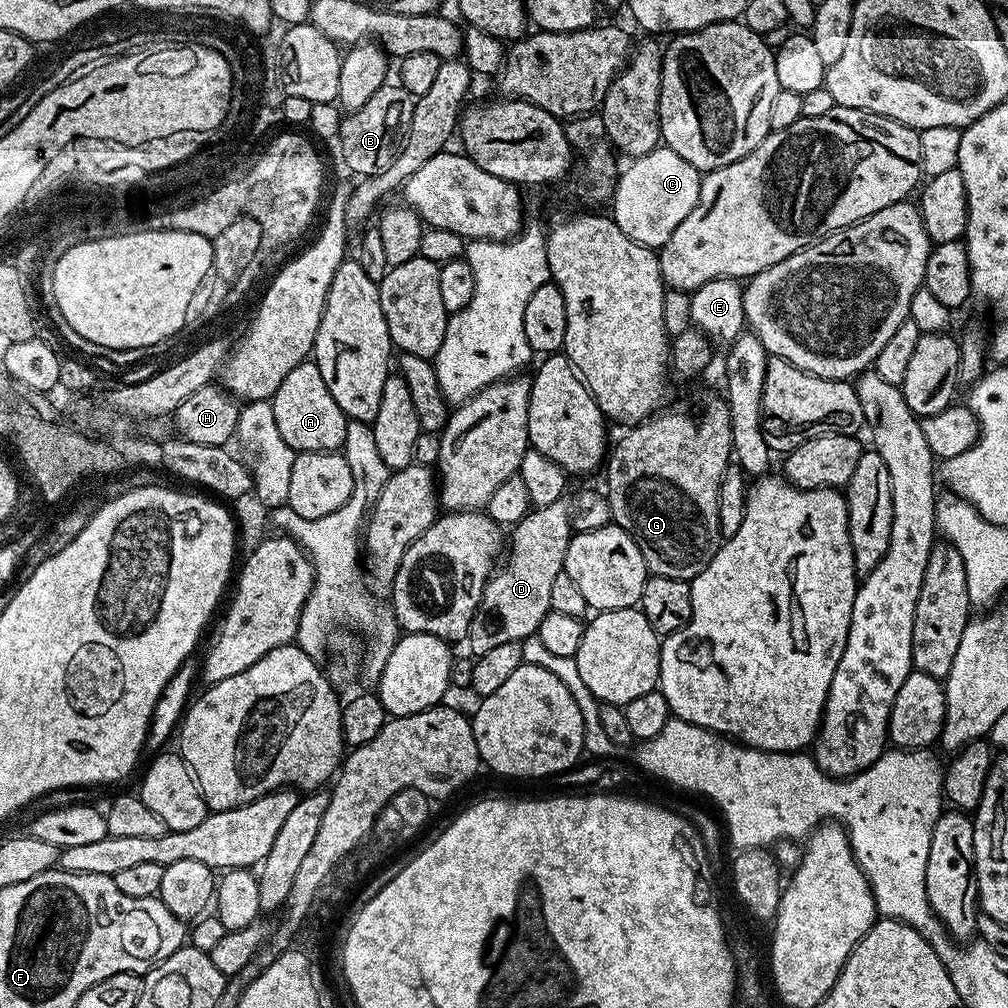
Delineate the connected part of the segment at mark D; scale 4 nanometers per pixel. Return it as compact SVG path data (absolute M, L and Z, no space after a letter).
M561 498L558 502L550 502L550 506L533 507L511 532L506 544L508 564L501 563L493 571L468 627L466 644L472 647L473 657L486 654L486 650L494 650L506 642L524 642L527 636L535 637L542 618L552 611L550 589L554 578L564 571L566 550L574 535L571 503Z

